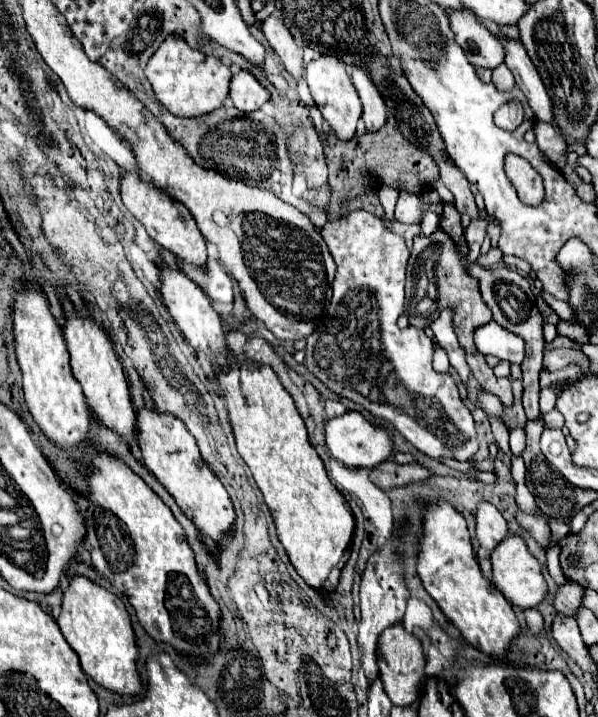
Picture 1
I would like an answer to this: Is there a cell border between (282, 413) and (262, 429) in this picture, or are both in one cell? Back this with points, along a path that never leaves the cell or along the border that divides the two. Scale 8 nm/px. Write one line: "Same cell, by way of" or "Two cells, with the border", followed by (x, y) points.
Same cell, by way of (275, 427)

